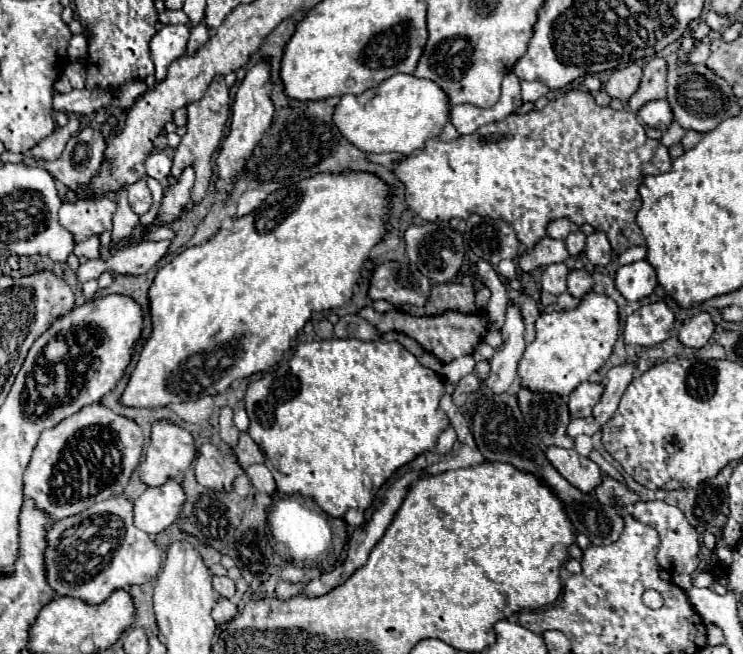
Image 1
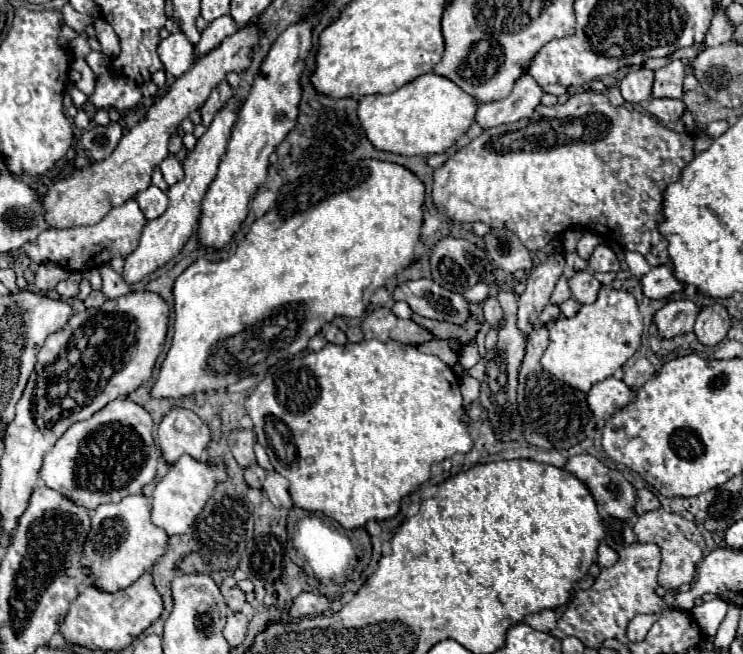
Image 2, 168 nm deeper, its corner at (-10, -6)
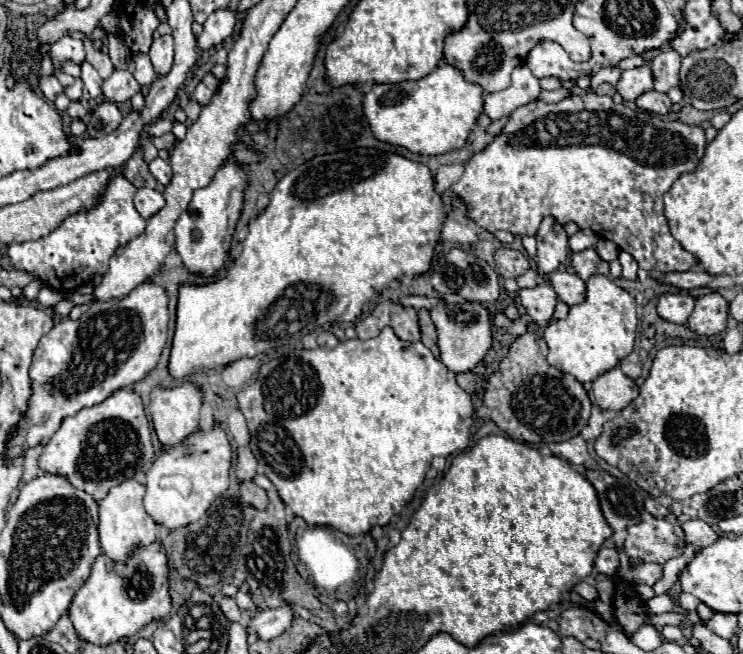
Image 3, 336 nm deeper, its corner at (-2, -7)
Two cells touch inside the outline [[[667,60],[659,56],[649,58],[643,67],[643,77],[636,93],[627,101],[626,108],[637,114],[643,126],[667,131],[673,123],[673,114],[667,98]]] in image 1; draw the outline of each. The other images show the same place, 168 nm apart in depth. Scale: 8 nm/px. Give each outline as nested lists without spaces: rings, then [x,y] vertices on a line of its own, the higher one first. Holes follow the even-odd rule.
[[[659,56],[649,58],[643,67],[643,77],[636,93],[627,101],[626,108],[637,114],[646,103],[667,98],[667,60]]]
[[[658,99],[646,103],[639,111],[637,111],[637,120],[643,126],[652,127],[652,129],[660,129],[667,131],[668,126],[673,123],[673,114],[668,101]]]

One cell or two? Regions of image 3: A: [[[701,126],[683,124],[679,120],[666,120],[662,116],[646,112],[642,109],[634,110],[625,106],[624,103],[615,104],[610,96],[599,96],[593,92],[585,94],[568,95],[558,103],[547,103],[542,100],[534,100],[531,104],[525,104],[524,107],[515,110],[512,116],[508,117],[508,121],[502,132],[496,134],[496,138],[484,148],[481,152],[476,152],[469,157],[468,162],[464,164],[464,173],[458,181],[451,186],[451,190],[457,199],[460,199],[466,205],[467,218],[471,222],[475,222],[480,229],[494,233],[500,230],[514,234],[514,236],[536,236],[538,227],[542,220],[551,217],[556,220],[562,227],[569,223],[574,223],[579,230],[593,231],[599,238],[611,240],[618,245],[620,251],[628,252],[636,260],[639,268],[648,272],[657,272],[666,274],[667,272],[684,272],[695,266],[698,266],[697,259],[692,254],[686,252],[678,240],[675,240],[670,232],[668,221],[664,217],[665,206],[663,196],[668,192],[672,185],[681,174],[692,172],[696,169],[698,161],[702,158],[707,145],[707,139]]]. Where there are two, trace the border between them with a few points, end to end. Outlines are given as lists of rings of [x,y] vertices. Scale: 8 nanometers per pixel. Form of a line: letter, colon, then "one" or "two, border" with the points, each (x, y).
A: one

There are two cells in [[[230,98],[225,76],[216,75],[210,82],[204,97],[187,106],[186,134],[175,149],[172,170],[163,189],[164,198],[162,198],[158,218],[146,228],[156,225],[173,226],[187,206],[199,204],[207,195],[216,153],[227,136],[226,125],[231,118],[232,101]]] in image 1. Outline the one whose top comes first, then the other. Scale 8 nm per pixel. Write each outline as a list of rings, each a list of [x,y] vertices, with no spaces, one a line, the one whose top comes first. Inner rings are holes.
[[[216,75],[214,80],[210,82],[210,86],[208,86],[204,97],[187,106],[187,122],[185,123],[186,134],[181,138],[182,140],[178,148],[175,149],[172,170],[170,176],[168,176],[166,185],[167,187],[176,185],[184,169],[192,167],[195,172],[195,180],[190,191],[190,205],[196,205],[202,202],[202,199],[207,195],[208,188],[211,185],[210,180],[212,177],[214,159],[223,139],[227,136],[226,125],[227,122],[230,122],[231,118],[232,101],[230,98],[225,76]]]
[[[187,167],[179,177],[176,185],[167,187],[165,185],[164,198],[160,206],[158,218],[154,223],[147,225],[146,228],[152,228],[156,225],[173,226],[183,214],[185,208],[190,205],[190,191],[195,180],[195,172],[192,167]]]

